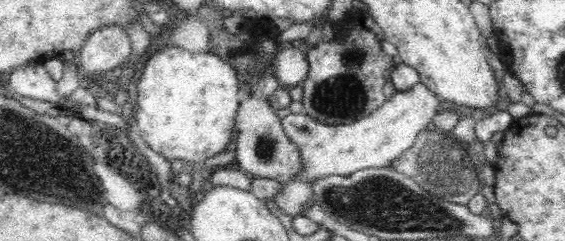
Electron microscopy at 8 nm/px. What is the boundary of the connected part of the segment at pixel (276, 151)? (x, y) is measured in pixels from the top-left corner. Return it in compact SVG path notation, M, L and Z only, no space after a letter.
M271 61L265 68L265 75L252 87L251 96L241 102L236 115L237 143L236 143L236 167L253 177L273 179L278 183L286 185L302 171L302 154L298 144L292 142L282 128L281 119L278 118L276 110L270 106L268 97L276 89L282 87L273 71Z

